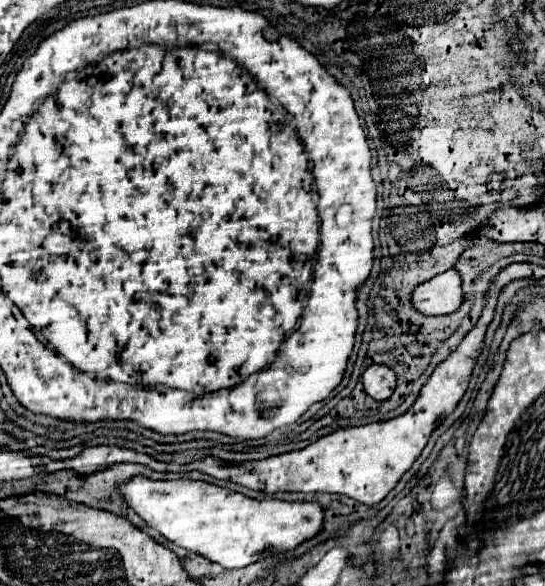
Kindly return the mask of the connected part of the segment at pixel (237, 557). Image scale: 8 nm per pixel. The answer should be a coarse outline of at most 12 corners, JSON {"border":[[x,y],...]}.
{"border":[[135,475],[119,495],[225,569],[321,531],[315,503]]}

